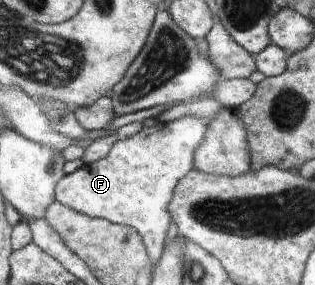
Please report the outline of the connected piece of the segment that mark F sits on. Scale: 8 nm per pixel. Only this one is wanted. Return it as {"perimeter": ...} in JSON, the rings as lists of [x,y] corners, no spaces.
{"perimeter":[[[189,114],[170,122],[157,121],[150,128],[113,144],[107,157],[85,163],[56,187],[56,201],[89,217],[131,226],[139,232],[155,265],[164,253],[172,219],[170,199],[178,183],[194,169],[196,150],[208,133],[208,119]]]}

